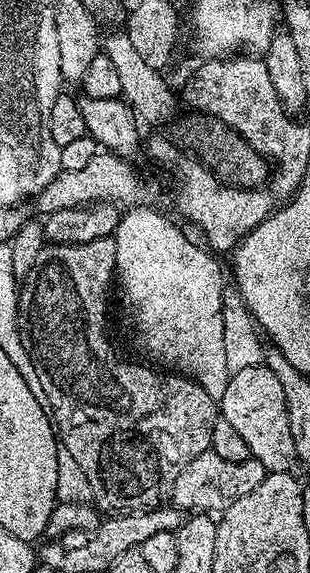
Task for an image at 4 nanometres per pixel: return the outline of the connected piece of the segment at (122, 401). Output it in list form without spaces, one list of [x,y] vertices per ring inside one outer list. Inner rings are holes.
[[[113,237],[88,240],[86,244],[56,242],[43,246],[40,254],[36,256],[34,267],[20,282],[18,327],[20,328],[20,340],[24,340],[24,348],[28,356],[32,356],[32,364],[36,364],[36,372],[44,387],[42,396],[56,427],[58,441],[61,446],[68,448],[68,452],[72,452],[76,464],[80,464],[80,469],[83,470],[84,477],[88,480],[88,488],[92,488],[93,505],[102,512],[127,514],[128,512],[155,510],[173,495],[176,476],[180,476],[180,472],[185,466],[192,464],[196,456],[210,449],[212,428],[214,421],[220,417],[220,410],[216,405],[216,399],[208,396],[208,392],[204,392],[204,388],[200,388],[200,384],[196,384],[192,379],[184,378],[173,372],[163,372],[150,364],[141,366],[138,362],[122,362],[121,356],[114,351],[114,346],[110,343],[109,336],[106,335],[106,297],[110,294],[110,281],[113,283],[116,278],[115,264],[116,244]]]

